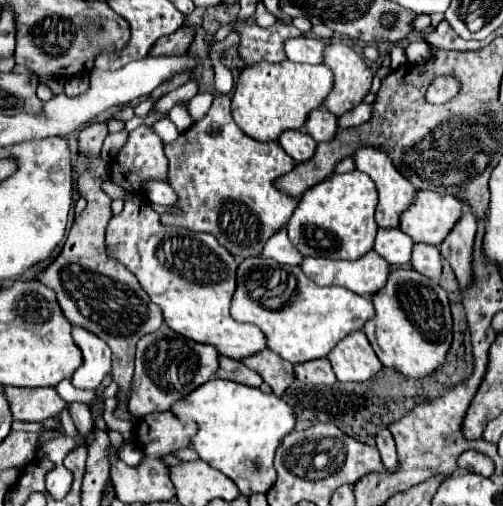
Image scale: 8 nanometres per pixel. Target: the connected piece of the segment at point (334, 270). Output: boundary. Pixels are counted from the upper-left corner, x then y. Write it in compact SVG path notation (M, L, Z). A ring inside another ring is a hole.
M369 252L359 260L305 258L301 270L319 286L343 286L355 294L371 296L383 288L389 276L389 262L377 252Z

